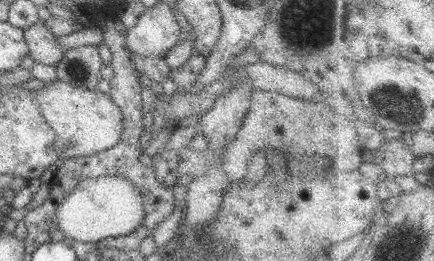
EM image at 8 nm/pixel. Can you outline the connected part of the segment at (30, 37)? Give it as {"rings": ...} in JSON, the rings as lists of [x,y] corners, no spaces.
{"rings":[[[39,19],[23,30],[23,37],[28,47],[28,53],[34,62],[55,65],[63,61],[64,50],[59,48],[57,37],[52,35]]]}

